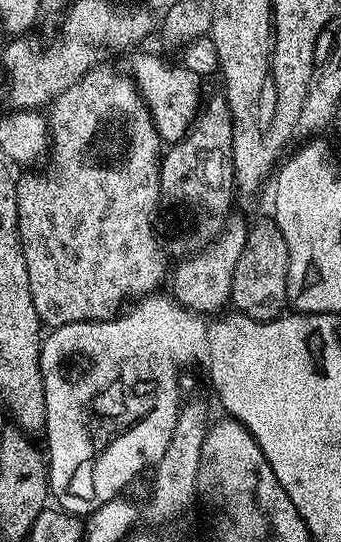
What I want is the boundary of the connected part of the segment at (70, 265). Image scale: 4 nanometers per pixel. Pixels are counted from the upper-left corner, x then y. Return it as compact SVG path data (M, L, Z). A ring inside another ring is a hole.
M94 66L81 73L72 84L68 84L61 92L53 97L47 108L48 143L53 154L53 169L46 176L29 176L25 181L16 185L17 194L17 235L21 241L21 253L25 255L25 265L29 275L31 302L35 306L35 314L42 325L50 329L62 328L75 322L88 320L107 320L118 315L119 309L134 298L156 293L161 279L166 279L167 268L161 261L161 248L157 245L157 236L153 233L153 215L159 209L161 198L161 157L163 141L158 136L149 117L149 107L141 99L136 84L124 71L116 72L113 68Z

